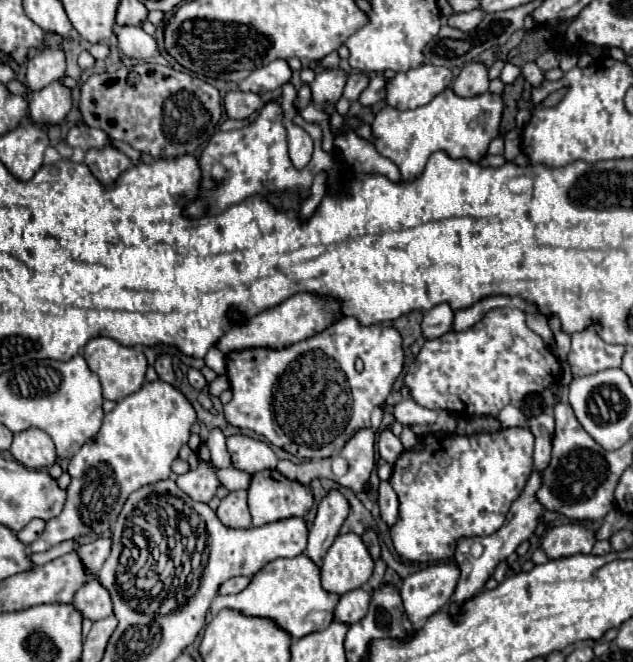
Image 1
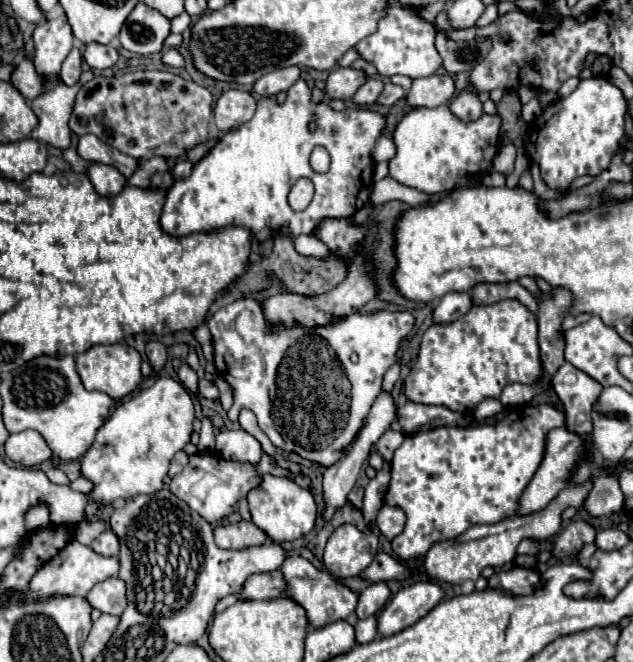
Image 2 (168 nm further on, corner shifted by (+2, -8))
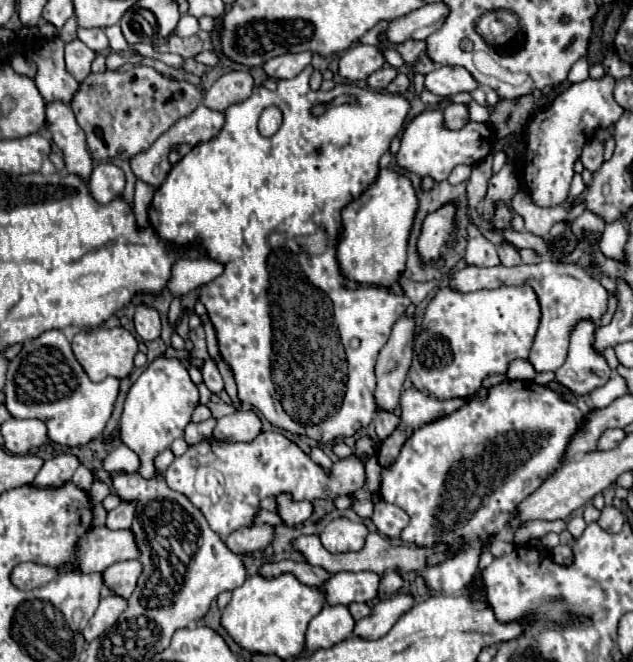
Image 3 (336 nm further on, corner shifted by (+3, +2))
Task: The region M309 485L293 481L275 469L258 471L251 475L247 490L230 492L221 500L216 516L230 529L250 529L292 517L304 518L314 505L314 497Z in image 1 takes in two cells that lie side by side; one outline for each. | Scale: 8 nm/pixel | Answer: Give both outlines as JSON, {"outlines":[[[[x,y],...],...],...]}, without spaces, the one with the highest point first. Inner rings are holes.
{"outlines":[[[[275,469],[258,471],[251,475],[247,488],[247,504],[253,526],[262,527],[268,523],[282,521],[292,517],[304,518],[314,505],[314,497],[309,485],[293,481]]],[[[247,490],[230,492],[221,500],[216,516],[230,529],[250,529],[253,527],[247,504]]]]}

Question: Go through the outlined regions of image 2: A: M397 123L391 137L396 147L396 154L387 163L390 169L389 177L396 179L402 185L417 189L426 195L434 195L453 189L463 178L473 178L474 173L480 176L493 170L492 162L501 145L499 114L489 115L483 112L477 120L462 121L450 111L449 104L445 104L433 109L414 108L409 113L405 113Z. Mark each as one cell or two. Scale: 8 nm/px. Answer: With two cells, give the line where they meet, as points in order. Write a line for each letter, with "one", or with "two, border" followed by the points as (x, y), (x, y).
A: one

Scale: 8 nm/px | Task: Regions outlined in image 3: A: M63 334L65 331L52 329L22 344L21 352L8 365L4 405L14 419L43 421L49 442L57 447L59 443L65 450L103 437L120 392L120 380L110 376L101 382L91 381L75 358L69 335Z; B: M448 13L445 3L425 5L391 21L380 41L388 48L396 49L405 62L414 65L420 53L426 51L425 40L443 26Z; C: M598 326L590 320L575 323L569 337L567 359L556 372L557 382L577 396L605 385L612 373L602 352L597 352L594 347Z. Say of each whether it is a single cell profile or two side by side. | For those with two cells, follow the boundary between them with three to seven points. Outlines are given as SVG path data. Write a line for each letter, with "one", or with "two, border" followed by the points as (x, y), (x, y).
A: one
B: two, border (381, 37), (395, 44), (409, 39), (424, 40)
C: one

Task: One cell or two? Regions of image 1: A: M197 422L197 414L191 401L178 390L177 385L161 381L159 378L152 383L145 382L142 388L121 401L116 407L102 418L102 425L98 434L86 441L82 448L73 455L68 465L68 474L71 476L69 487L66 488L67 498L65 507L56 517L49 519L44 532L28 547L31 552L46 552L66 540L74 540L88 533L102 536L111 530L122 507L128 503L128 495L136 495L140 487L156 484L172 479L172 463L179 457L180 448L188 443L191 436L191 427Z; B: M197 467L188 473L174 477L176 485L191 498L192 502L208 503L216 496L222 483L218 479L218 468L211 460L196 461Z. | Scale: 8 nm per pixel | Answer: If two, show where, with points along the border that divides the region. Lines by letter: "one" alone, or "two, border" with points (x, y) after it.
A: one
B: one

